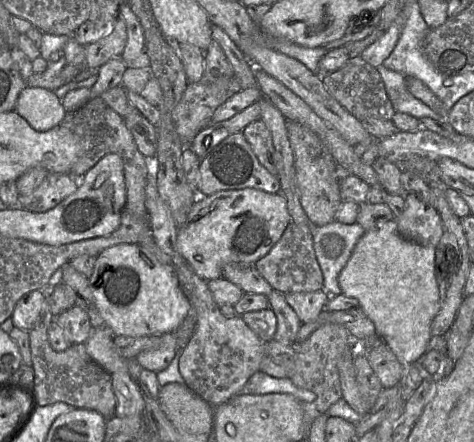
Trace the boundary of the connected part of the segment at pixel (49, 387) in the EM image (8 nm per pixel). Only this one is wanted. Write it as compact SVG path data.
M45 298L40 315L28 331L32 368L34 370L34 390L39 406L47 406L56 402L64 402L75 408L94 410L105 419L115 415L116 396L112 387L111 375L94 362L86 352L85 343L72 344L65 351L54 351L48 340L48 328L55 320Z

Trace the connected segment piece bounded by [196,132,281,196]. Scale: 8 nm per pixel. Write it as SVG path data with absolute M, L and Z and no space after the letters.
M242 132L232 134L220 142L200 162L197 194L210 196L225 190L253 188L267 193L280 193L279 178L271 174L258 160Z

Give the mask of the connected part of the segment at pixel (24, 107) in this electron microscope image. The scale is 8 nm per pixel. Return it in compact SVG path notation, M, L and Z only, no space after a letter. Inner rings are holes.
M30 86L20 93L14 111L39 132L60 125L68 114L55 91Z

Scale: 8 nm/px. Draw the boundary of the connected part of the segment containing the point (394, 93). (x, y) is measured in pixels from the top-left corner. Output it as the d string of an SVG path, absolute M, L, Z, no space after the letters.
M384 65L379 66L377 70L396 112L406 113L418 119L428 117L437 121L446 121L447 115L435 112L408 91L407 78L404 74L390 70Z

